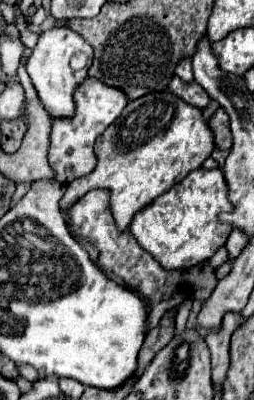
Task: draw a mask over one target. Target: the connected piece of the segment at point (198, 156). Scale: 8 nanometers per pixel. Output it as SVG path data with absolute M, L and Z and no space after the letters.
M154 91L130 101L122 111L122 117L118 117L118 121L114 121L114 125L110 125L110 129L106 129L102 135L104 137L100 137L94 145L98 159L96 169L68 183L59 207L64 212L68 205L90 189L106 187L112 191L112 215L116 225L122 229L128 229L134 213L150 205L152 199L200 167L216 149L214 131L204 119L204 111L188 105L170 91Z

